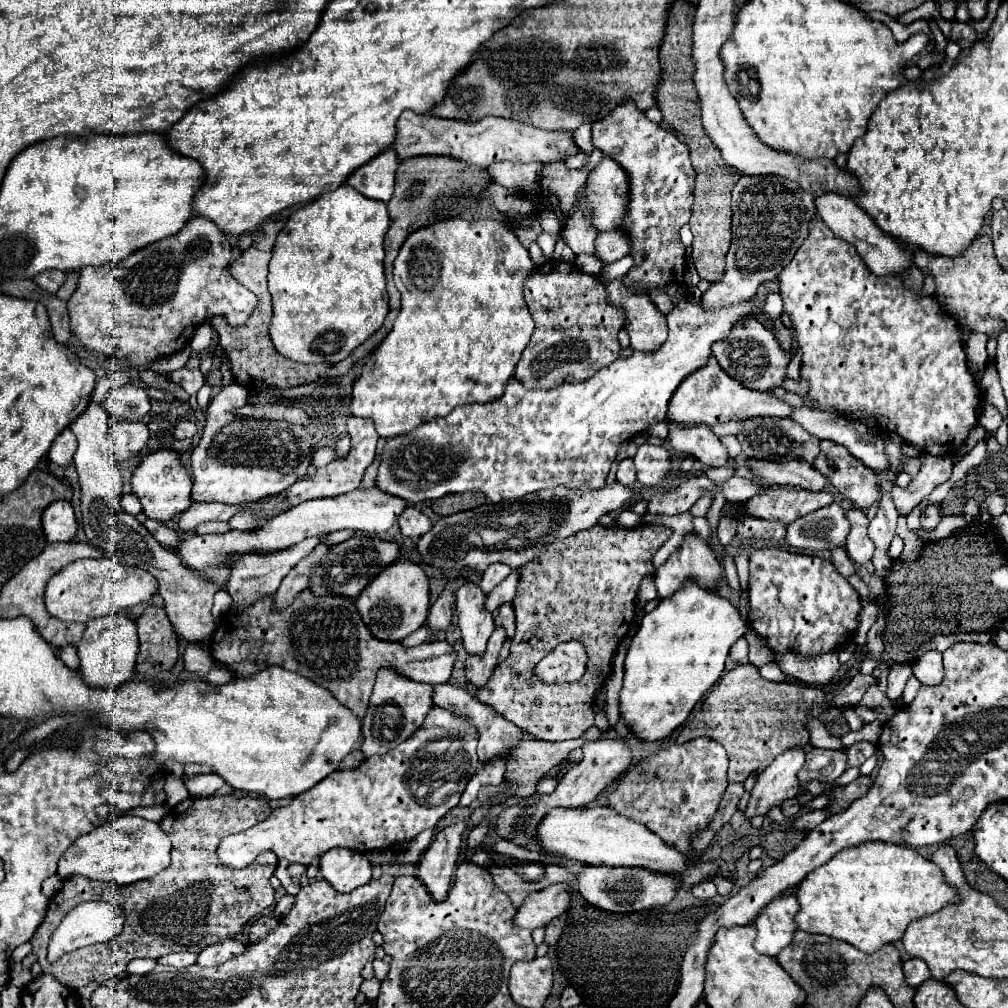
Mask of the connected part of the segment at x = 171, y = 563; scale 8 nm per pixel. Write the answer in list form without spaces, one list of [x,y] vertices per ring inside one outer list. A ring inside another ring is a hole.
[[[89,403],[89,407],[69,425],[69,429],[77,437],[77,453],[75,467],[79,473],[81,485],[81,513],[83,513],[83,529],[91,545],[99,547],[107,557],[117,557],[125,565],[135,565],[147,571],[157,579],[159,595],[163,597],[165,611],[171,623],[177,627],[177,635],[185,641],[203,641],[213,635],[213,595],[217,587],[209,583],[209,579],[201,579],[195,571],[189,571],[173,551],[165,549],[133,515],[119,509],[121,501],[121,475],[119,467],[113,465],[103,453],[99,453],[99,445],[107,435],[109,415],[105,407],[97,403]]]

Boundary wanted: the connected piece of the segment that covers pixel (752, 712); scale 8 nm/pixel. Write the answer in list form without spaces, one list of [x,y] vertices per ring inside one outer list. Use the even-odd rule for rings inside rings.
[[[751,663],[737,665],[727,671],[703,699],[701,709],[681,727],[677,743],[687,743],[697,737],[711,737],[719,741],[729,755],[729,781],[745,781],[753,771],[763,771],[769,763],[793,743],[809,743],[805,731],[805,717],[819,715],[827,701],[819,687],[797,683],[773,683],[761,677],[759,669]]]

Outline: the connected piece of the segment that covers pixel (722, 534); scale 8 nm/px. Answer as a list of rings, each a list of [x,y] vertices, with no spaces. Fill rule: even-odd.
[[[723,515],[721,521],[719,521],[719,529],[717,529],[719,541],[723,545],[729,545],[733,535],[735,535],[735,531],[737,531],[737,521],[733,521],[733,517],[729,517],[729,515]]]

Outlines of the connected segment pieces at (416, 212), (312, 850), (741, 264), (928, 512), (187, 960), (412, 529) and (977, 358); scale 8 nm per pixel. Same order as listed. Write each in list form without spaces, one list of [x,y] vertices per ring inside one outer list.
[[[421,157],[421,159],[409,159],[409,161],[401,161],[399,169],[397,169],[397,179],[395,179],[395,193],[391,197],[391,201],[387,203],[389,207],[389,217],[391,217],[391,225],[389,231],[385,235],[385,277],[387,277],[387,293],[389,293],[389,315],[385,319],[385,323],[381,325],[381,329],[365,343],[361,345],[355,353],[351,353],[343,363],[357,363],[361,361],[365,355],[369,355],[383,339],[385,335],[391,331],[391,325],[399,313],[399,291],[393,285],[393,261],[403,245],[403,241],[407,239],[409,233],[447,219],[447,217],[465,217],[465,219],[473,219],[471,213],[471,201],[479,197],[481,189],[489,183],[489,175],[485,169],[479,167],[469,167],[465,163],[457,163],[455,159],[445,159],[445,157]]]
[[[433,707],[427,713],[423,725],[395,749],[385,755],[369,757],[355,769],[335,771],[325,781],[317,783],[317,787],[305,791],[303,795],[297,795],[291,805],[273,809],[273,813],[265,821],[243,833],[225,837],[217,847],[217,857],[223,865],[239,871],[253,863],[259,853],[269,849],[273,849],[279,859],[287,859],[289,863],[311,865],[315,859],[319,859],[325,851],[333,847],[347,847],[369,853],[377,849],[387,849],[395,843],[413,841],[421,831],[435,827],[435,823],[459,803],[467,781],[479,769],[475,747],[477,729],[471,723],[449,715],[449,711]]]
[[[767,175],[741,177],[733,189],[733,239],[725,257],[725,275],[703,293],[701,307],[721,309],[745,303],[761,283],[773,281],[793,259],[797,247],[801,247],[813,215],[813,195],[803,191],[795,181]]]
[[[929,505],[929,507],[923,511],[923,515],[921,515],[921,527],[933,529],[933,527],[937,527],[939,519],[941,519],[939,505]]]
[[[173,953],[173,955],[165,955],[161,959],[157,959],[157,963],[161,965],[171,965],[175,969],[181,969],[181,967],[189,967],[197,961],[197,955],[195,953]]]
[[[409,505],[409,507],[405,507],[405,511],[399,517],[399,527],[401,527],[401,533],[403,535],[413,537],[413,539],[419,539],[433,525],[431,525],[431,521],[419,509],[415,509],[413,505]]]
[[[969,331],[969,339],[965,343],[965,351],[967,351],[967,361],[973,367],[973,373],[977,375],[977,379],[981,379],[983,369],[985,369],[985,363],[989,359],[987,349],[985,349],[985,343],[987,343],[987,335],[985,333]]]

